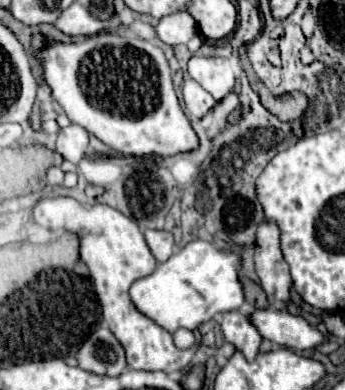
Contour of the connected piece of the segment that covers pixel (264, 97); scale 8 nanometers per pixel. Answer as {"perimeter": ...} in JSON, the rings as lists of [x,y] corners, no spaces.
{"perimeter":[[[253,84],[253,88],[257,90],[263,106],[283,122],[301,118],[305,108],[307,108],[307,96],[303,92],[291,92],[291,94],[285,94],[285,96],[273,96],[265,88],[265,84]]]}

